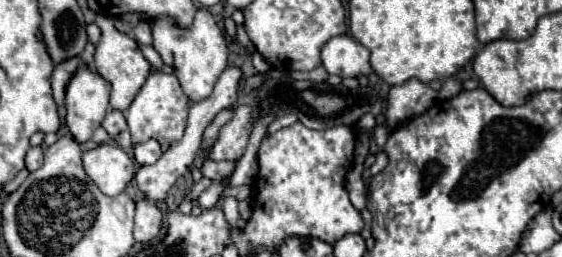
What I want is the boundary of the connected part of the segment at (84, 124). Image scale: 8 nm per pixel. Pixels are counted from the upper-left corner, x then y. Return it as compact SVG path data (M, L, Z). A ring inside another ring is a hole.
M80 67L66 89L66 127L84 143L102 123L108 109L108 83L90 67Z

